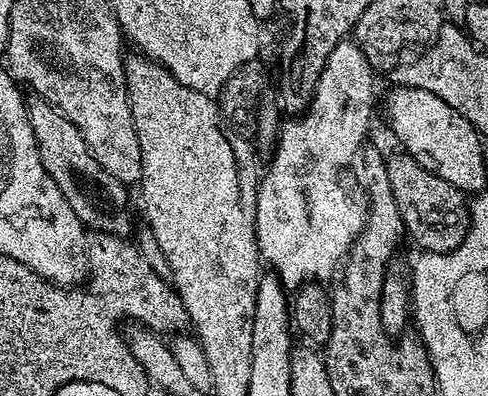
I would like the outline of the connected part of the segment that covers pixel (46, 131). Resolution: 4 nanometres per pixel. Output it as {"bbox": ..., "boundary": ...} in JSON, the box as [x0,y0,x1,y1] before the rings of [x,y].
{"bbox":[27,97,134,240],"boundary":[[[30,97],[27,102],[31,132],[35,136],[35,144],[39,148],[39,160],[43,160],[43,168],[59,184],[59,192],[67,196],[67,204],[75,208],[75,216],[90,231],[111,234],[114,239],[125,240],[134,233],[133,214],[128,210],[129,194],[126,183],[120,182],[111,172],[107,172],[95,160],[89,151],[89,145],[83,140],[79,128],[63,116],[45,98]]]}

